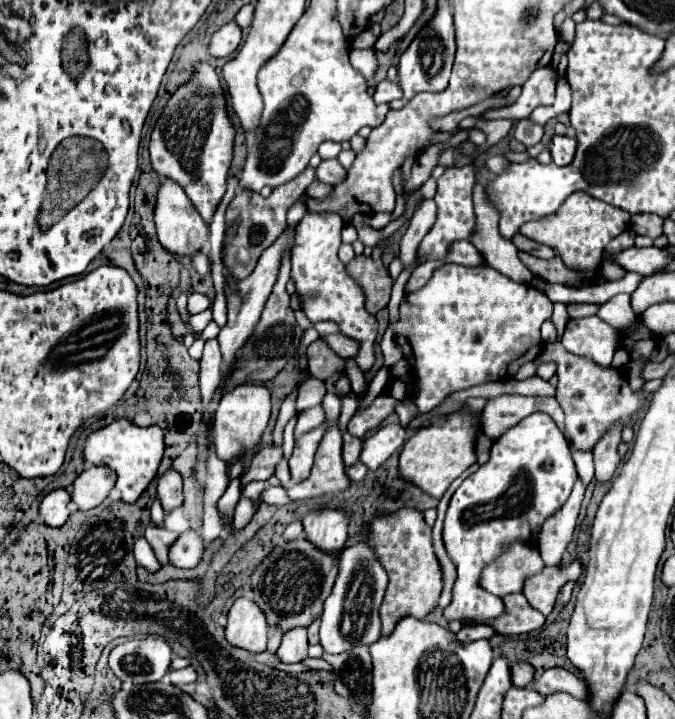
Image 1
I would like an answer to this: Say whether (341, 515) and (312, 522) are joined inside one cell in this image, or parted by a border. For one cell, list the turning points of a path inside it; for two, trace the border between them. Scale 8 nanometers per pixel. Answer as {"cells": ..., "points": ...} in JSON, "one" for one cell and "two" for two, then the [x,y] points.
{"cells":"one","points":[[326,519]]}

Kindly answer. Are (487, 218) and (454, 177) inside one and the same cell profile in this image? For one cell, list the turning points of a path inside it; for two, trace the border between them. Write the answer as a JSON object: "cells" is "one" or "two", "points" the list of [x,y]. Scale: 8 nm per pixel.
{"cells":"two","points":[[470,241],[471,234],[474,232],[475,229],[475,213],[472,201],[472,189],[476,181]]}

